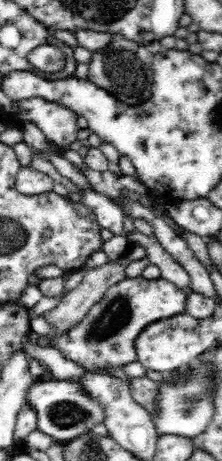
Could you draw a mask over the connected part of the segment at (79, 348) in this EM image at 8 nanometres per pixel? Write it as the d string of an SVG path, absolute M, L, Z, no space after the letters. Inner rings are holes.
M142 276L124 279L106 291L80 325L56 339L57 348L65 358L82 364L90 371L97 365L118 365L122 368L125 363L137 360L133 341L140 331L155 321L184 313L185 305L185 293L167 279L146 279Z

